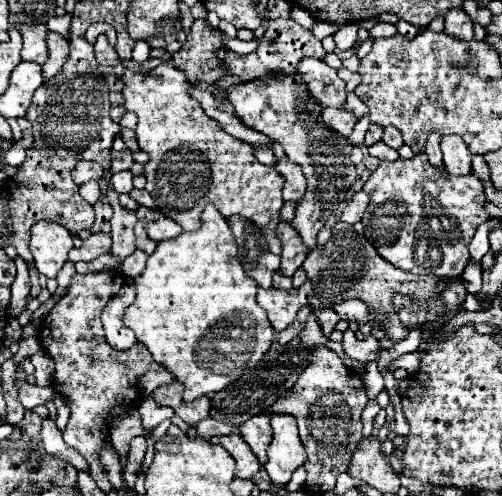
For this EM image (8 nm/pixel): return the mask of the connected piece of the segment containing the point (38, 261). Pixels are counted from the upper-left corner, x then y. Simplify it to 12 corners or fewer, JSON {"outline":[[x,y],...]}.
{"outline":[[49,221],[31,229],[35,269],[57,277],[73,249],[71,233]]}

